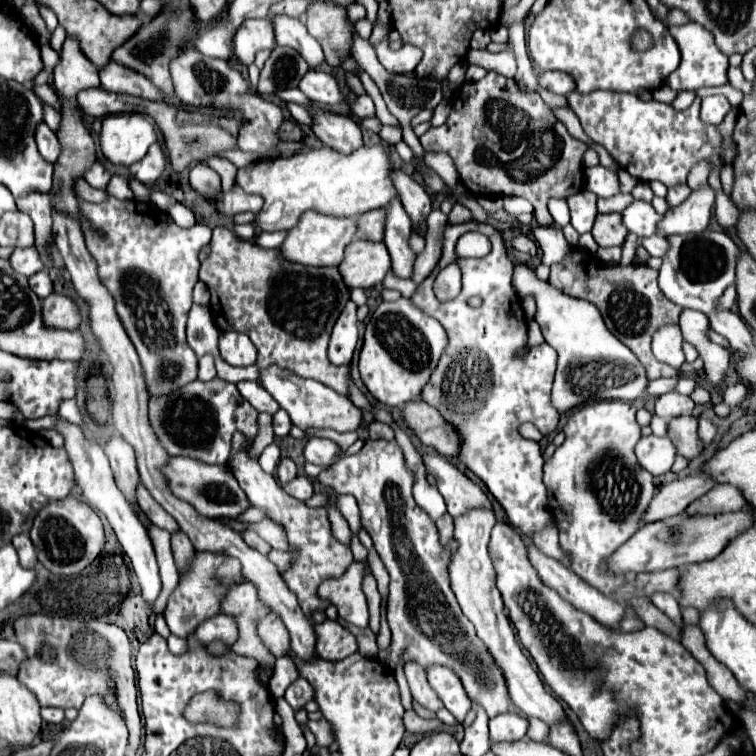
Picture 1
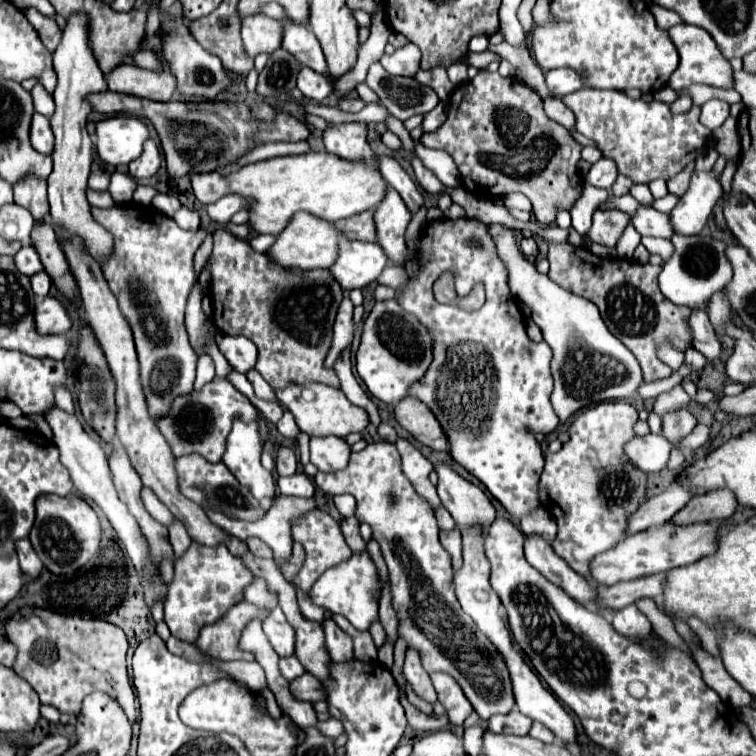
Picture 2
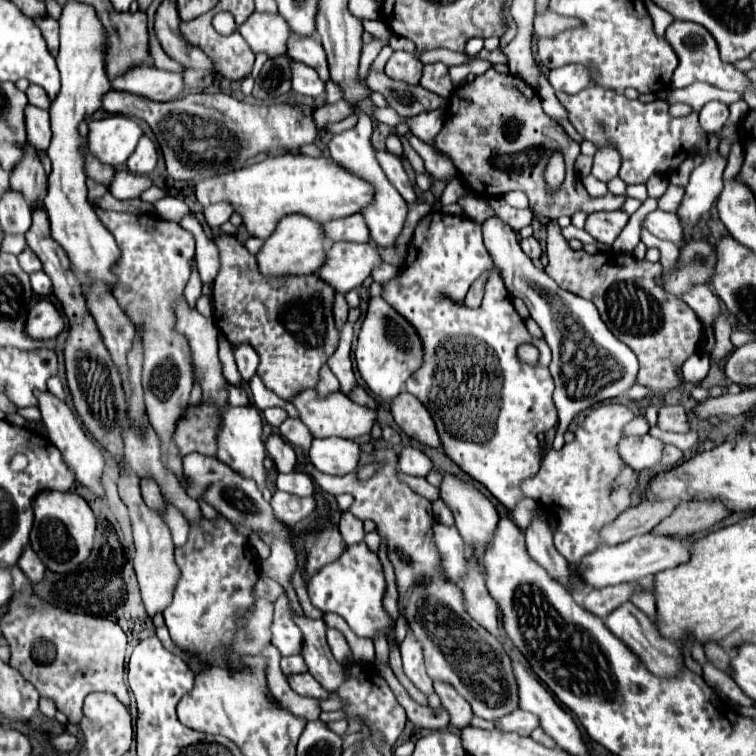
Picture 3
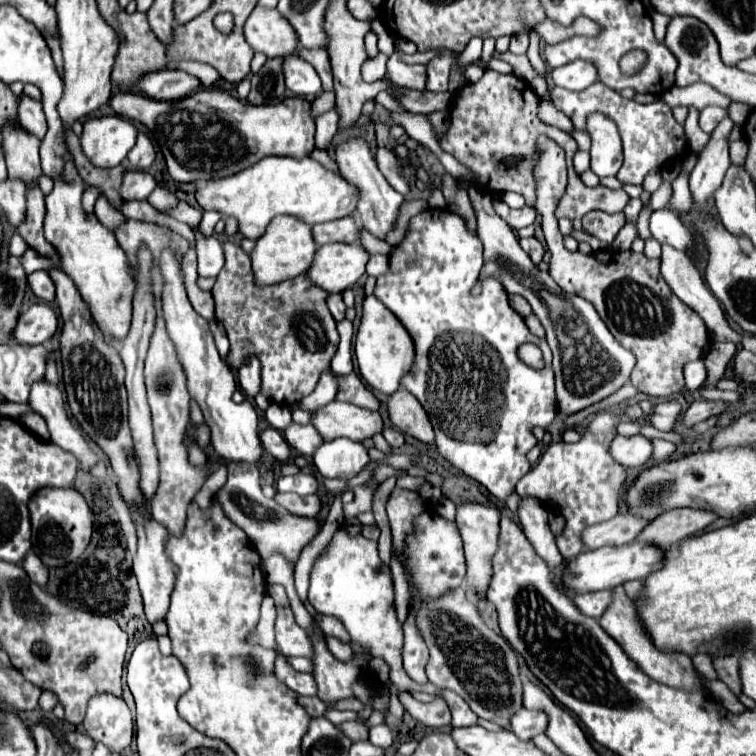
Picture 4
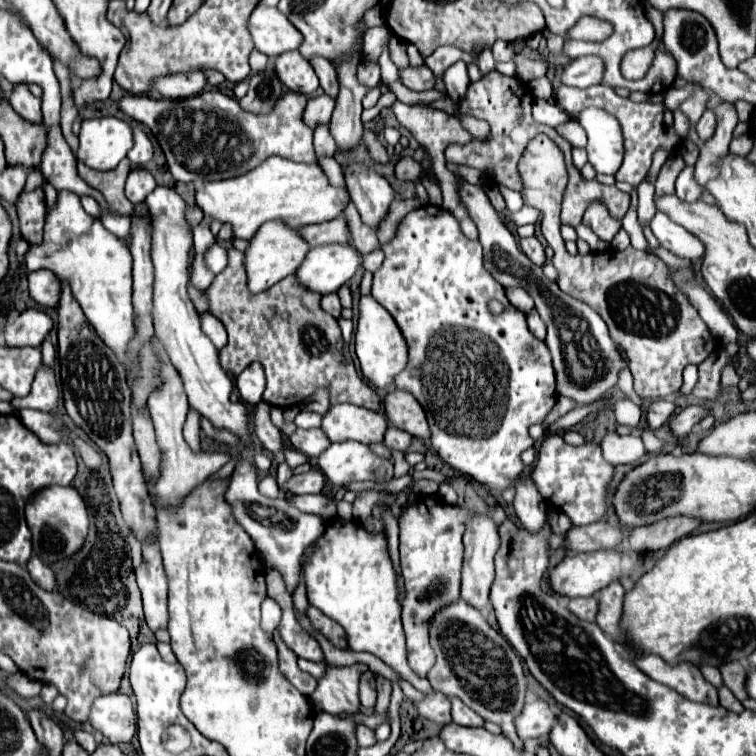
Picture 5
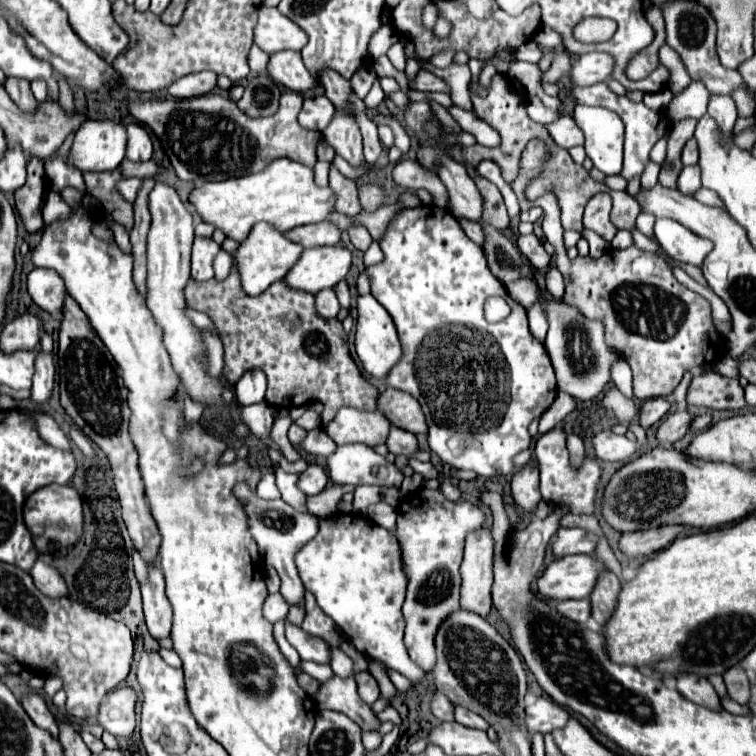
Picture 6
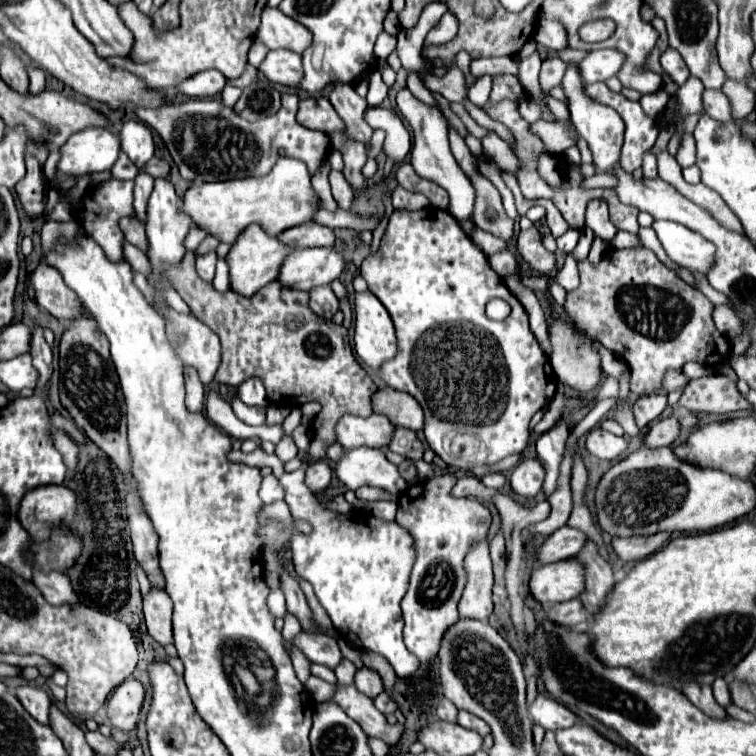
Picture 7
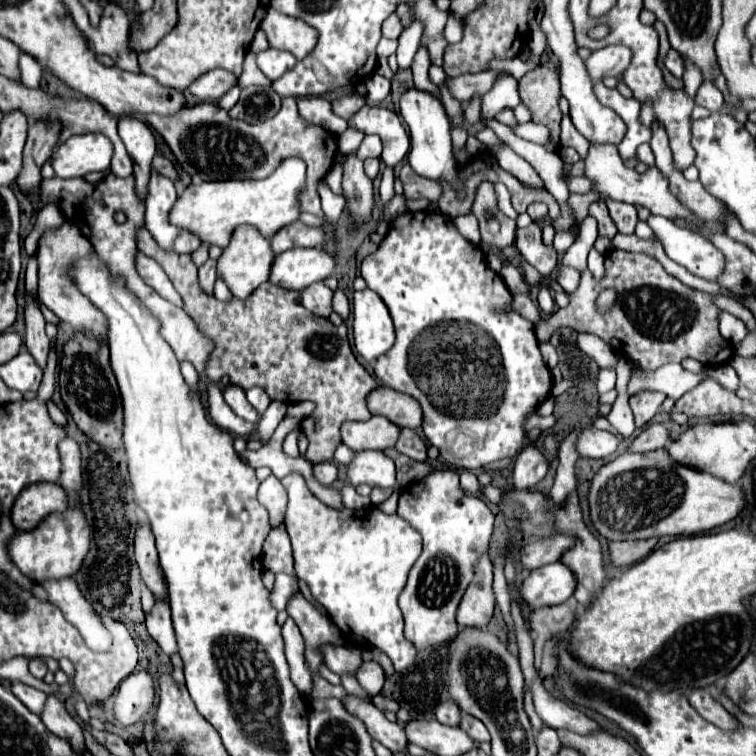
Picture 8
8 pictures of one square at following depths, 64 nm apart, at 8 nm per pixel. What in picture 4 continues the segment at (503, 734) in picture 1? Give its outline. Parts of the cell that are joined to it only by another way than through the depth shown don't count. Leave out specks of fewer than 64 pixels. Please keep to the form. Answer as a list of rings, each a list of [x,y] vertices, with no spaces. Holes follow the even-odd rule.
[[[520,708],[510,722],[512,722],[512,732],[520,740],[532,740],[536,734],[542,734],[546,730],[546,714],[530,708]]]

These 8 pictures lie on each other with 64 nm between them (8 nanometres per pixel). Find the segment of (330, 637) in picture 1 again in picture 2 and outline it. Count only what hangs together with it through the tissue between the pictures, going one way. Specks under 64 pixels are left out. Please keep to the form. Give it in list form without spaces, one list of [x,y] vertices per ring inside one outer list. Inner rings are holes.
[[[326,620],[324,622],[324,632],[326,632],[326,648],[332,658],[332,662],[342,662],[352,658],[352,640],[348,634],[344,634],[336,622]]]

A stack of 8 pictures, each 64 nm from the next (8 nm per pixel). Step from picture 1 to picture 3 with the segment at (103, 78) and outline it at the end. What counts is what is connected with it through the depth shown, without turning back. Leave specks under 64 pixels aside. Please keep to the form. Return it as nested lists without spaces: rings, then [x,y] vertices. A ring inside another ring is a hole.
[[[136,66],[124,76],[112,80],[112,88],[158,102],[168,102],[184,94],[186,84],[182,84],[180,72],[166,72],[154,66]]]

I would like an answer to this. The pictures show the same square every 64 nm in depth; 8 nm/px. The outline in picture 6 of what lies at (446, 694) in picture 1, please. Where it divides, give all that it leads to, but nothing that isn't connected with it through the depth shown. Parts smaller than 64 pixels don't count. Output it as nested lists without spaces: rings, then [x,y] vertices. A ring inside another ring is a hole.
[[[456,706],[456,722],[462,724],[462,726],[470,726],[470,728],[478,728],[478,730],[488,730],[490,726],[486,724],[484,718],[480,718],[478,714],[462,708],[462,706]]]

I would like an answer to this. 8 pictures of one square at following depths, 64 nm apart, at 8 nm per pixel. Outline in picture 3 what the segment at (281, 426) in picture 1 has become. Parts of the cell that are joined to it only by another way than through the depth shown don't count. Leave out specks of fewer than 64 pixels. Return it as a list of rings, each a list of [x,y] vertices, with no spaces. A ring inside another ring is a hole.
[[[288,418],[284,424],[282,424],[282,436],[292,444],[292,446],[300,446],[304,452],[308,452],[314,436],[310,434],[310,430],[300,422],[300,420],[294,420],[294,418]]]

